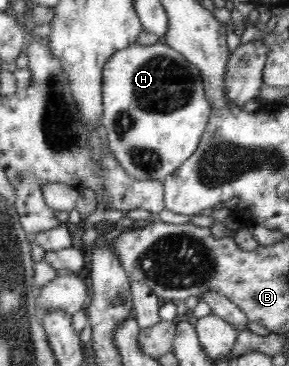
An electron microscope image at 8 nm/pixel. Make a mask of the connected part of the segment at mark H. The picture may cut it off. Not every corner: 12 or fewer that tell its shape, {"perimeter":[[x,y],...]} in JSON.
{"perimeter":[[167,43],[102,70],[102,125],[129,176],[165,180],[211,118]]}

